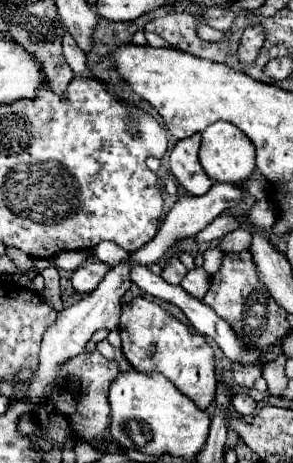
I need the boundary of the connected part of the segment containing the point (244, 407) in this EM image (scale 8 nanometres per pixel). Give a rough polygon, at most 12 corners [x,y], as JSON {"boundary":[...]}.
{"boundary":[[236,393],[232,405],[242,415],[256,411],[256,401]]}

